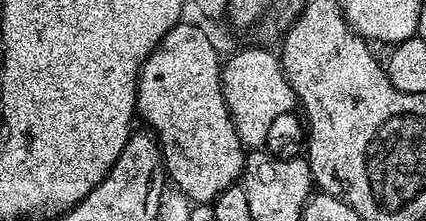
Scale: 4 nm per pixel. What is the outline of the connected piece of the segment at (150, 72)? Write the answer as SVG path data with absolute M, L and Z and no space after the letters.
M181 23L159 41L148 57L136 81L136 111L139 120L146 121L158 134L162 165L172 176L177 190L192 203L211 203L226 187L237 184L244 172L246 147L240 142L224 98L222 57L216 54L216 45L196 25Z

